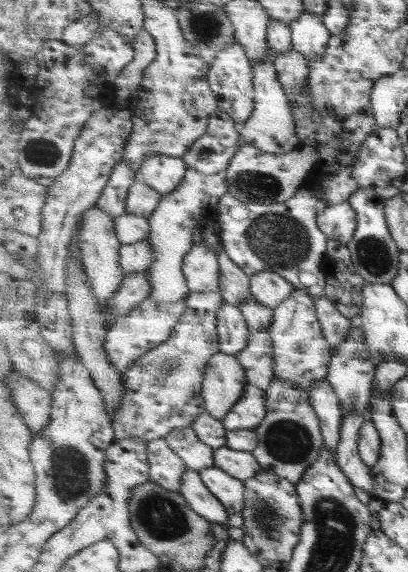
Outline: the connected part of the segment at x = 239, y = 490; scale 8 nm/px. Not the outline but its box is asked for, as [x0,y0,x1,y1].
[201,467,247,528]

